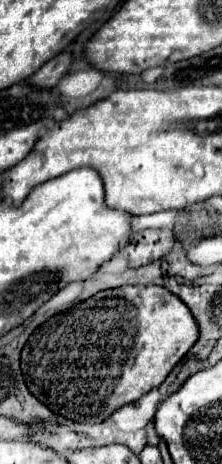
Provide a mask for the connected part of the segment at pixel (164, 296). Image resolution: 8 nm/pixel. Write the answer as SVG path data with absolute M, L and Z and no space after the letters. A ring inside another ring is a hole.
M157 284L119 286L95 294L67 312L59 312L35 328L21 350L21 370L29 392L55 414L73 422L95 424L105 420L117 408L139 400L153 386L159 386L171 368L195 344L197 336L197 322L193 320L189 308L169 290Z

